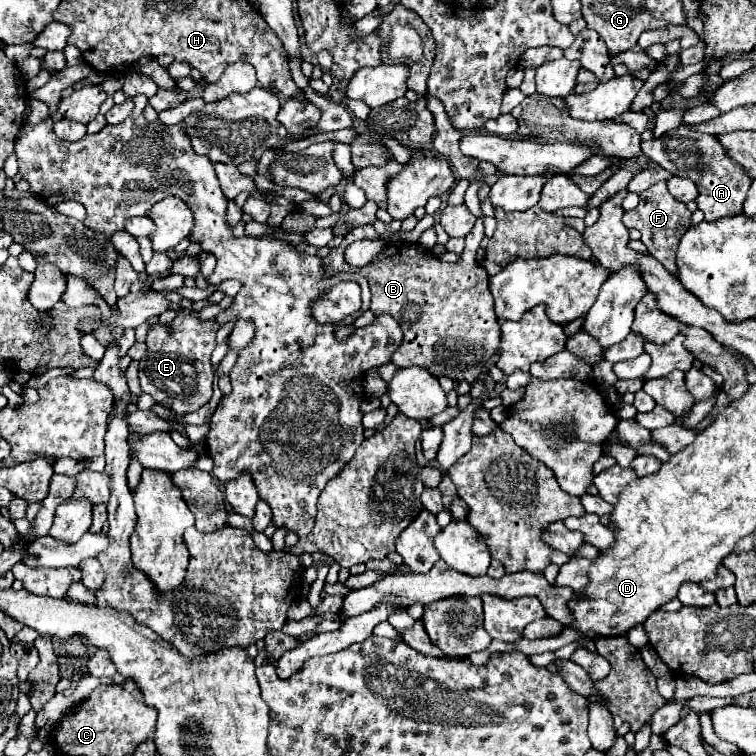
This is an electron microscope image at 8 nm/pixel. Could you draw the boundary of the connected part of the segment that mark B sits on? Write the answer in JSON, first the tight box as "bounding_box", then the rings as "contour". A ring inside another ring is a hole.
{"bounding_box":[323,219,501,383],"contour":[[[477,219],[473,231],[465,237],[465,249],[457,263],[443,263],[429,253],[409,259],[409,245],[397,243],[387,245],[381,257],[371,265],[357,269],[347,265],[343,259],[347,245],[361,239],[361,227],[353,227],[345,235],[343,243],[335,247],[323,261],[329,275],[341,271],[359,271],[369,279],[371,311],[375,315],[389,313],[403,329],[403,343],[391,359],[397,367],[419,365],[435,377],[447,375],[453,381],[473,383],[481,375],[487,359],[499,347],[501,339],[499,321],[493,311],[493,297],[489,291],[489,275],[475,257],[483,237],[483,219]]]}

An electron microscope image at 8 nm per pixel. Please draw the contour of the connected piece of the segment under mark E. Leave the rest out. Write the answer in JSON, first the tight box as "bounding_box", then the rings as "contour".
{"bounding_box":[139,301,219,413],"contour":[[[191,301],[181,303],[183,311],[177,313],[169,325],[155,325],[147,335],[147,353],[139,361],[139,383],[159,405],[173,409],[175,413],[197,411],[211,399],[211,353],[215,349],[215,333],[219,325],[211,321],[199,321],[199,313],[191,311]]]}

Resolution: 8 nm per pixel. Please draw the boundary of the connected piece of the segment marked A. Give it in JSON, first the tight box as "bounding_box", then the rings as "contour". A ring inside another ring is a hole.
{"bounding_box":[641,123,751,221],"contour":[[[681,123],[679,127],[671,129],[669,133],[653,141],[643,141],[641,149],[649,159],[657,161],[663,169],[673,171],[673,175],[677,177],[689,177],[697,183],[699,187],[697,205],[705,213],[705,221],[715,221],[715,219],[743,211],[743,201],[747,197],[751,179],[747,177],[743,167],[739,167],[735,161],[731,161],[725,155],[715,135],[697,133],[691,129],[691,125]]]}

